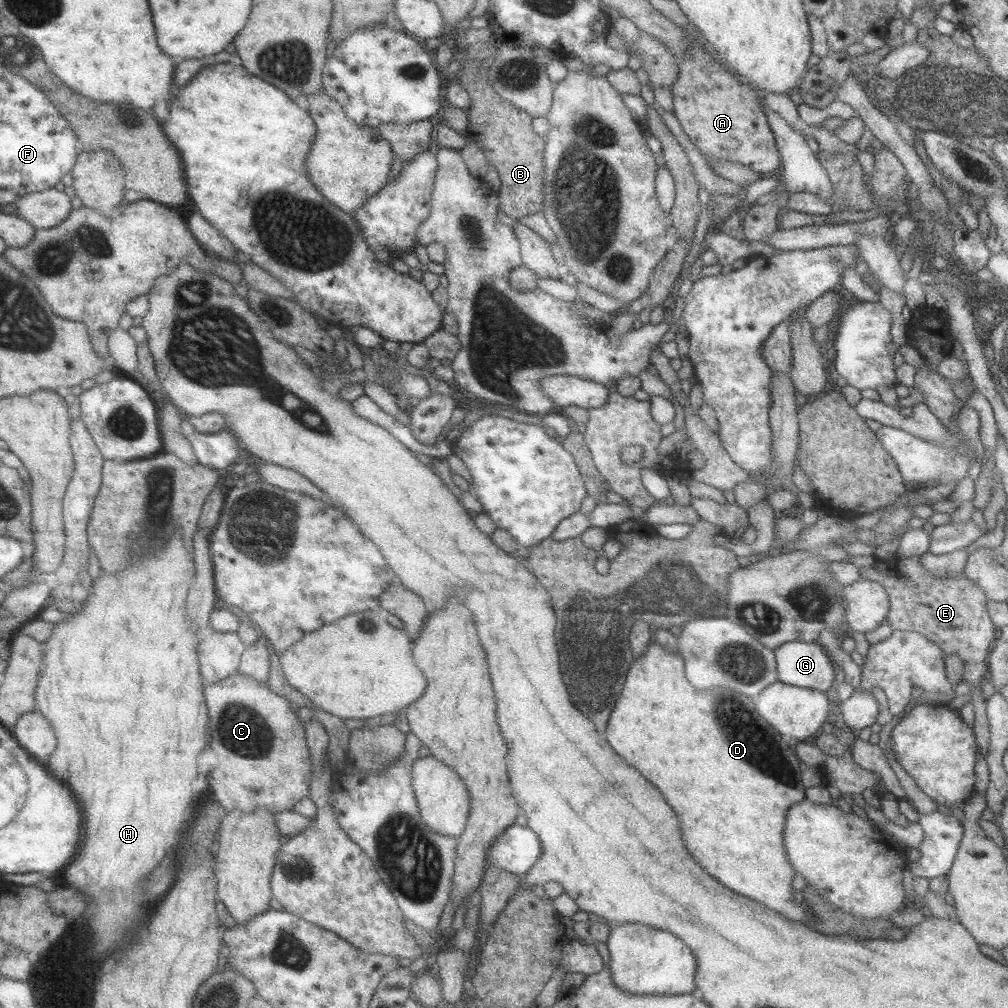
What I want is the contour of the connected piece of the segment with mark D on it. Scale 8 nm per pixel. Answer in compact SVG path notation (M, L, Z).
M649 643L645 650L634 657L634 661L626 672L624 685L621 692L618 694L615 706L609 713L607 726L604 730L605 740L609 742L609 746L633 768L637 768L641 772L641 776L645 780L649 780L667 800L667 804L673 808L679 826L681 826L681 840L685 844L685 850L693 856L693 860L701 866L701 868L710 874L717 882L730 888L737 894L752 898L754 901L760 902L766 906L768 910L773 910L778 914L783 915L791 921L803 923L804 925L811 925L811 918L813 916L807 912L807 908L799 897L791 894L790 882L795 872L792 871L791 865L788 863L787 857L784 853L784 846L782 841L782 830L786 810L792 804L799 802L804 797L804 787L801 783L799 773L800 760L793 754L793 750L781 740L783 738L775 729L771 730L769 724L765 724L765 720L759 718L759 714L753 708L753 702L749 700L744 694L733 692L731 689L725 687L715 687L710 689L696 689L685 678L684 662L679 652L670 653L663 648L659 643Z

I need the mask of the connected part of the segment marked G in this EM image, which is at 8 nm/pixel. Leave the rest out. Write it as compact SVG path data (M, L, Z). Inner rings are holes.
M782 642L773 652L779 682L823 692L832 685L832 661L816 642Z

